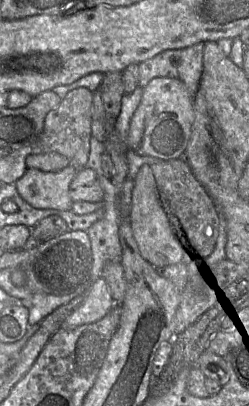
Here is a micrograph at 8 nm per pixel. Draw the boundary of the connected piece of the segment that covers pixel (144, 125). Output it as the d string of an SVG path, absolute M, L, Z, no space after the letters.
M153 78L144 87L141 102L132 116L127 138L128 148L139 155L161 160L183 158L193 131L194 98L179 79Z

